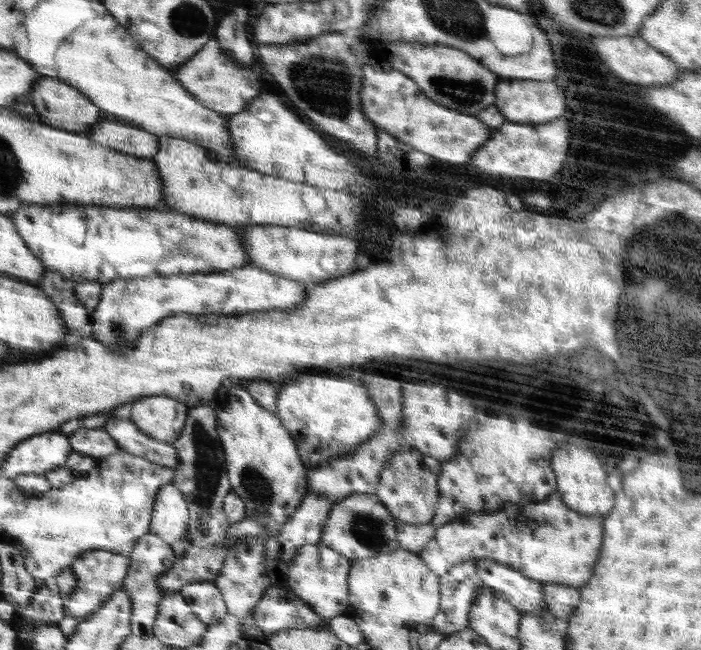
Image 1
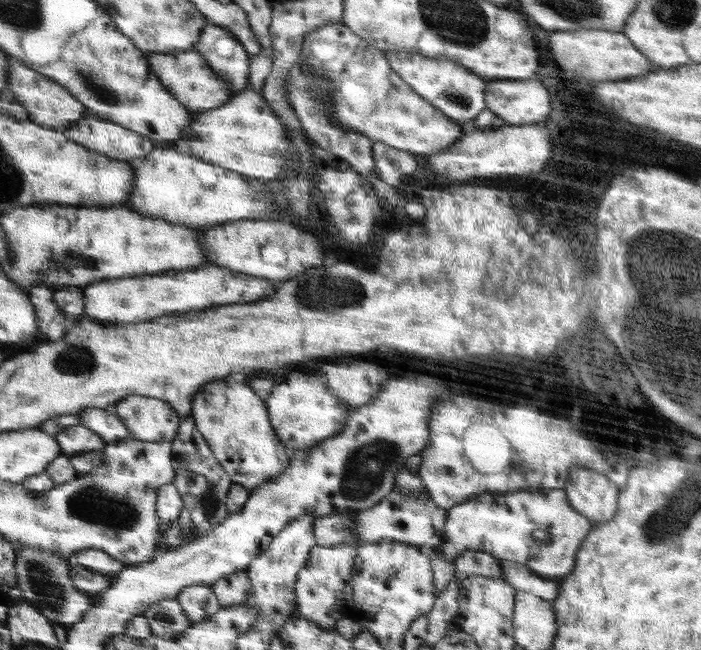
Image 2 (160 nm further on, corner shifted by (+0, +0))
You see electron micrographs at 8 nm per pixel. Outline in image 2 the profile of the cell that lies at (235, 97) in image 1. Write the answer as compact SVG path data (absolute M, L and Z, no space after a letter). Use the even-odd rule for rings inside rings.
M192 49L170 53L147 53L146 57L150 62L151 70L162 80L163 86L170 91L171 95L182 102L188 110L194 113L215 109L232 100L234 96L231 86L228 86L203 59L202 54Z

